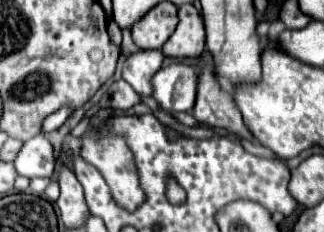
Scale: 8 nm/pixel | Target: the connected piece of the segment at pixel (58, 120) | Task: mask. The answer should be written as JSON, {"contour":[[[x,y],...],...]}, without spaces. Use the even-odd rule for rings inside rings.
{"contour":[[[64,108],[64,110],[60,110],[60,112],[50,114],[50,116],[48,116],[48,120],[44,120],[44,124],[42,124],[42,132],[44,132],[44,134],[48,134],[48,132],[52,132],[52,130],[58,130],[70,114],[72,114],[72,110],[70,110],[70,108]]]}

